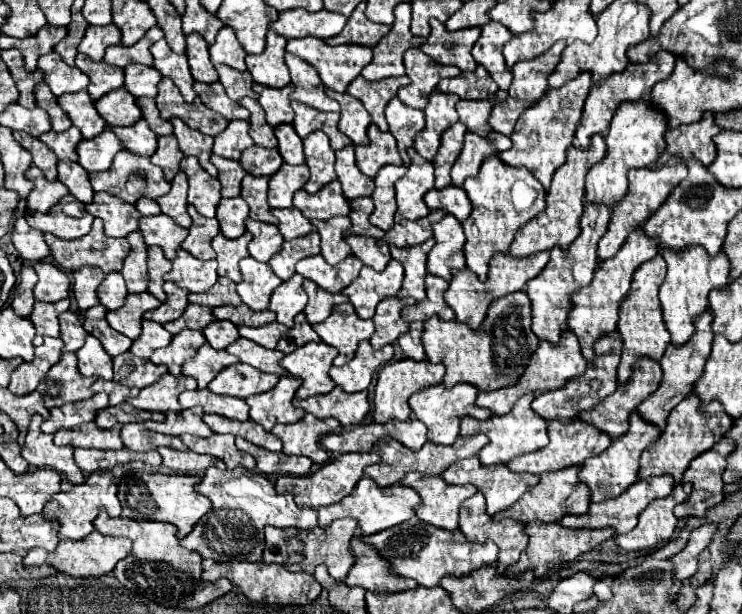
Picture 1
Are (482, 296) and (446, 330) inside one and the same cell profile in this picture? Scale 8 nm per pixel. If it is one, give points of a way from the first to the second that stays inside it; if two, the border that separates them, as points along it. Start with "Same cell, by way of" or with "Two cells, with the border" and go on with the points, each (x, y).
Two cells, with the border (456, 320), (469, 325), (473, 329), (478, 329), (485, 320), (488, 308), (493, 301), (496, 301), (499, 297), (506, 297), (509, 293), (521, 290)

